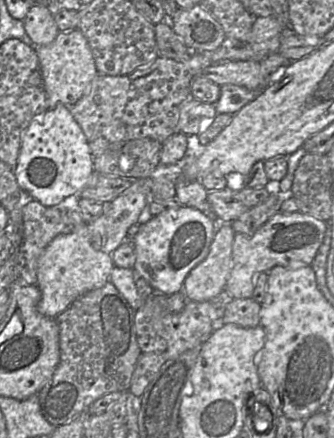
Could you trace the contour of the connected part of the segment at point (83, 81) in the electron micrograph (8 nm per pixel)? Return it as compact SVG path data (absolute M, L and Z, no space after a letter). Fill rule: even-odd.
M78 28L66 32L59 31L50 44L36 47L36 52L48 109L53 109L58 104L75 104L98 75L89 43Z

